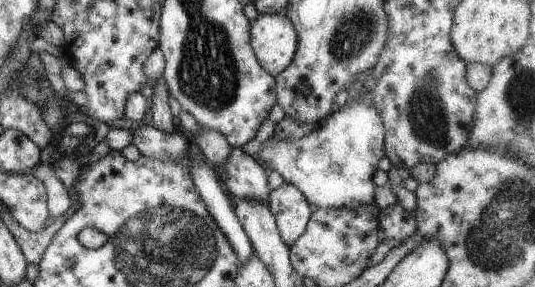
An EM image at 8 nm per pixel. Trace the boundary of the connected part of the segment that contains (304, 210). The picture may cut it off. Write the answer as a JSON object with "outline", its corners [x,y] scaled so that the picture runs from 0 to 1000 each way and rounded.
{"outline":[[[533,631],[505,669],[501,711],[523,822],[542,861],[568,815],[589,725],[553,648]]]}

